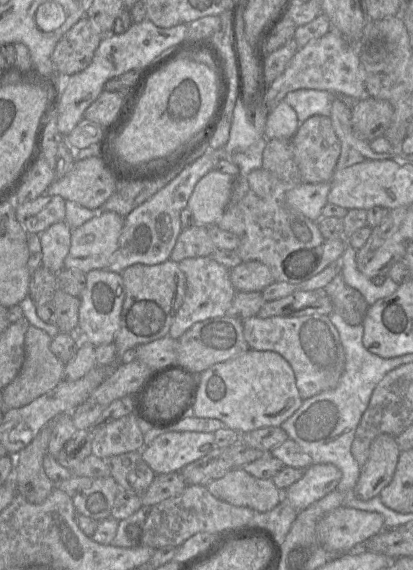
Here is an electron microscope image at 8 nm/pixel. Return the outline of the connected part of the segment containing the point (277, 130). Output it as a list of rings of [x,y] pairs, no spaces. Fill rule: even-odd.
[[[283,99],[268,113],[264,136],[267,140],[291,140],[299,125],[295,110]]]

